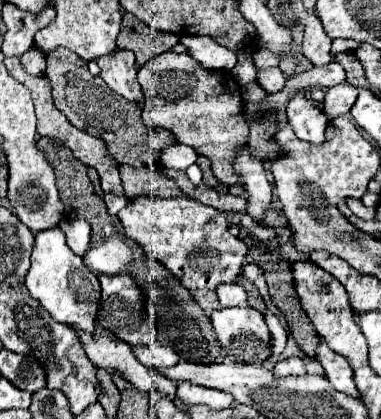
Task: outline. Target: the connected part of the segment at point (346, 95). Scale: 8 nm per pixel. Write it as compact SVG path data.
M340 84L340 86L330 88L326 92L326 98L324 98L326 118L334 120L334 118L340 118L340 116L346 116L356 102L356 94L358 94L358 90L350 84Z

